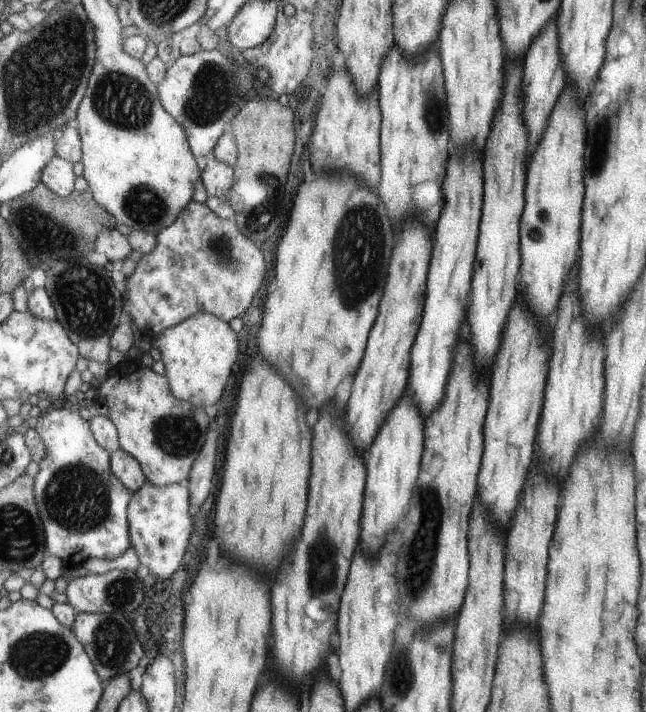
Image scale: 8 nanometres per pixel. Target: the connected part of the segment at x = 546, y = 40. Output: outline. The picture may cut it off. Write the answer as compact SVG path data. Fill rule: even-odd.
M552 20L544 28L523 56L524 72L524 113L525 123L531 132L532 154L538 148L540 140L547 130L548 119L554 110L558 96L562 94L565 83L568 81L567 62L563 60L561 52L561 37L559 36L559 22Z

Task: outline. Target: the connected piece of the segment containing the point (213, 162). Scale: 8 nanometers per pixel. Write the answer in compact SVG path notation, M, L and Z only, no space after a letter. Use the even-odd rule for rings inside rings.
M209 156L205 159L202 168L202 182L207 190L207 196L224 197L228 195L234 184L233 166L220 162L216 157Z

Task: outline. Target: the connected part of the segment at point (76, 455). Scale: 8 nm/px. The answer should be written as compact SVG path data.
M54 404L51 408L38 416L32 424L46 445L46 454L44 454L44 458L40 460L39 471L34 477L34 494L36 497L36 504L38 507L38 512L40 513L40 520L42 520L42 526L44 526L46 557L57 556L58 558L62 559L62 562L66 563L66 568L78 568L86 560L88 560L88 558L114 560L114 558L118 558L118 556L124 554L124 552L126 552L126 550L131 547L131 524L127 518L127 510L130 506L131 496L133 493L130 489L127 488L126 485L123 484L123 481L121 481L119 477L117 477L115 473L112 472L111 453L109 453L107 449L101 446L95 439L94 433L92 430L90 430L90 422L88 422L88 420L84 420L80 414L76 414L76 411L70 410L70 406L68 405Z

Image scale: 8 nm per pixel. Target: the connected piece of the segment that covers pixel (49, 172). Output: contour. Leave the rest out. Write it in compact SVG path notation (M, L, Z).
M58 155L48 160L42 168L41 182L50 190L53 190L58 196L70 196L74 189L74 182L77 176L74 175L73 163Z

